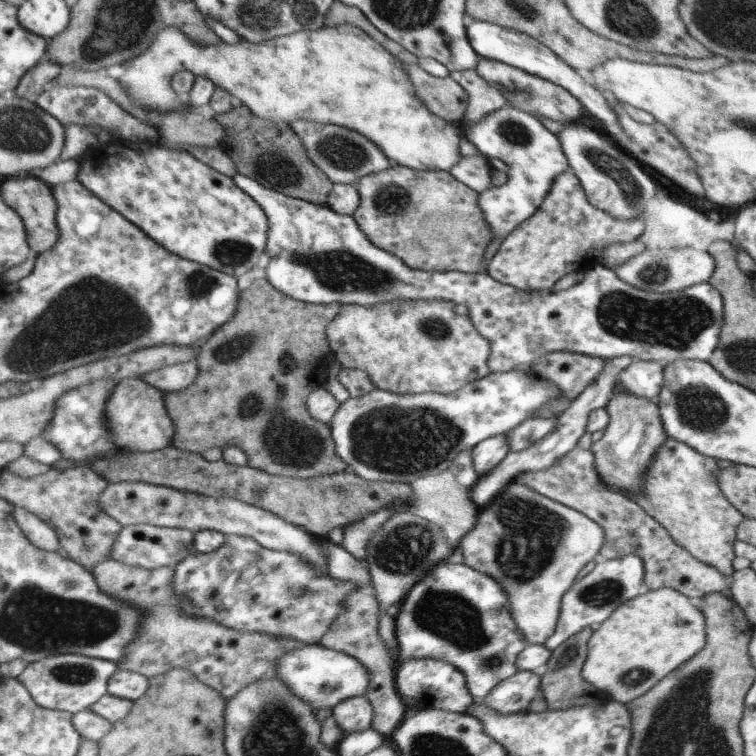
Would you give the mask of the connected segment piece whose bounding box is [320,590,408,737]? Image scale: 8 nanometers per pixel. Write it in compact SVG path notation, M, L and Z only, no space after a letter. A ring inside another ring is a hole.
M353 591L347 597L345 612L338 616L329 632L321 638L320 644L327 649L353 656L370 670L371 684L366 689L365 697L373 704L374 713L371 726L379 733L392 737L395 729L401 725L408 712L408 706L397 691L396 667L390 664L388 650L378 635L378 622L380 622L380 604L375 593Z

